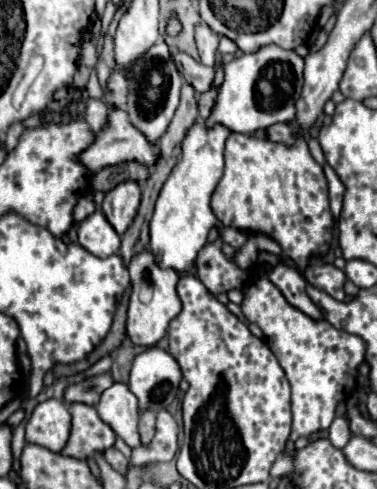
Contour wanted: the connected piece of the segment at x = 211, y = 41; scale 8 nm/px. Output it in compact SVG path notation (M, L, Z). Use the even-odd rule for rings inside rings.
M200 24L196 28L196 44L198 44L200 62L204 66L214 66L214 56L218 50L218 36L206 24Z

